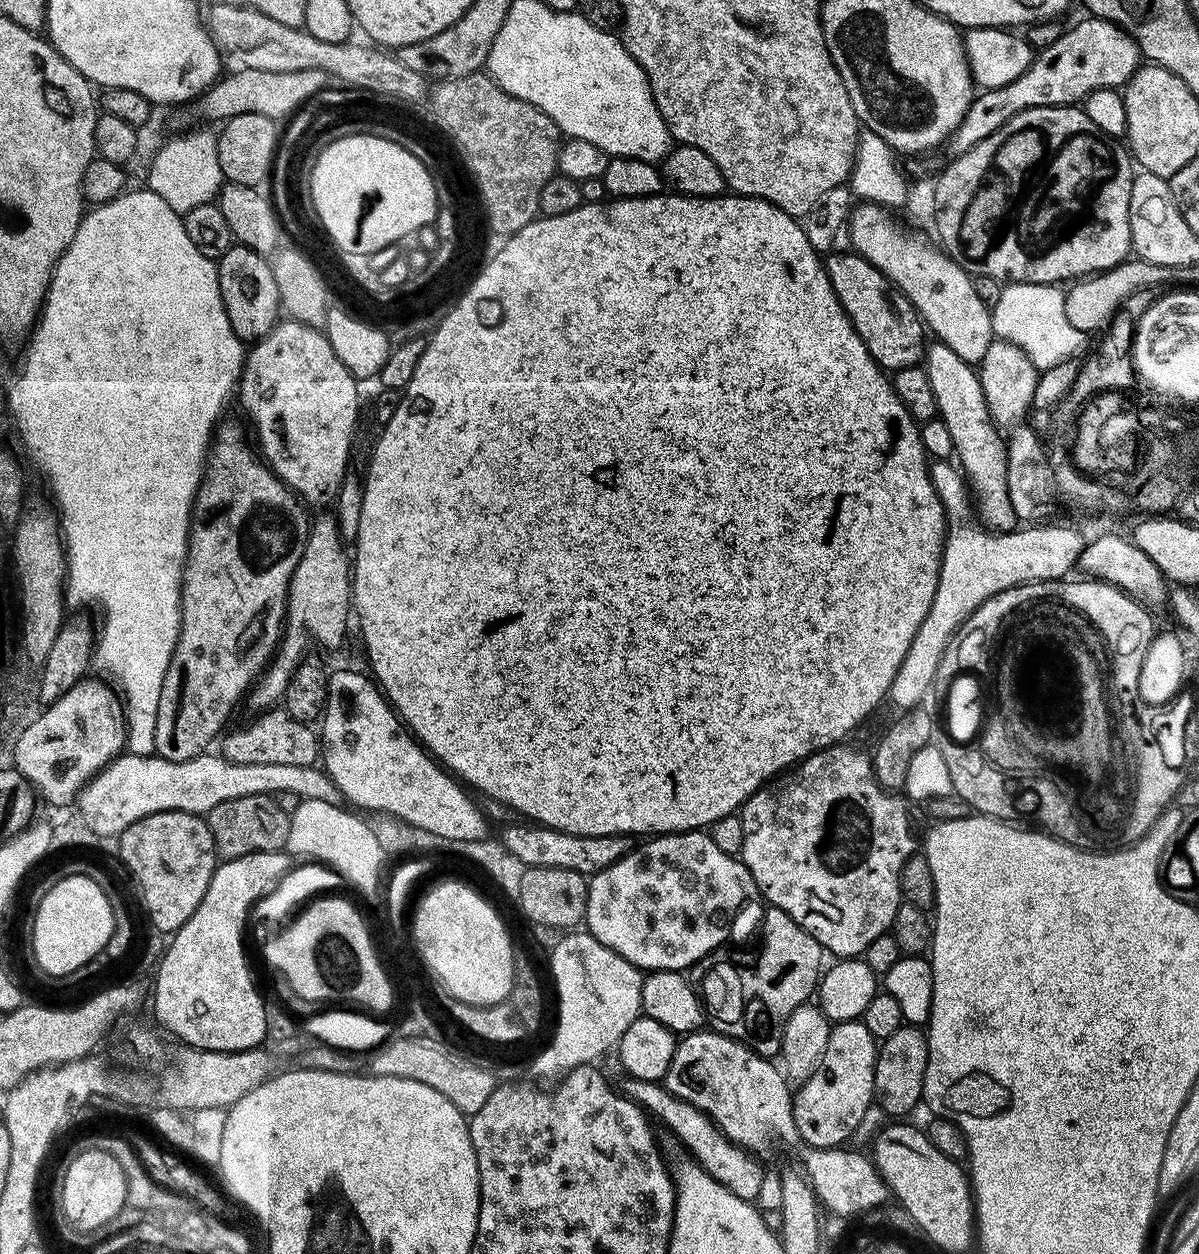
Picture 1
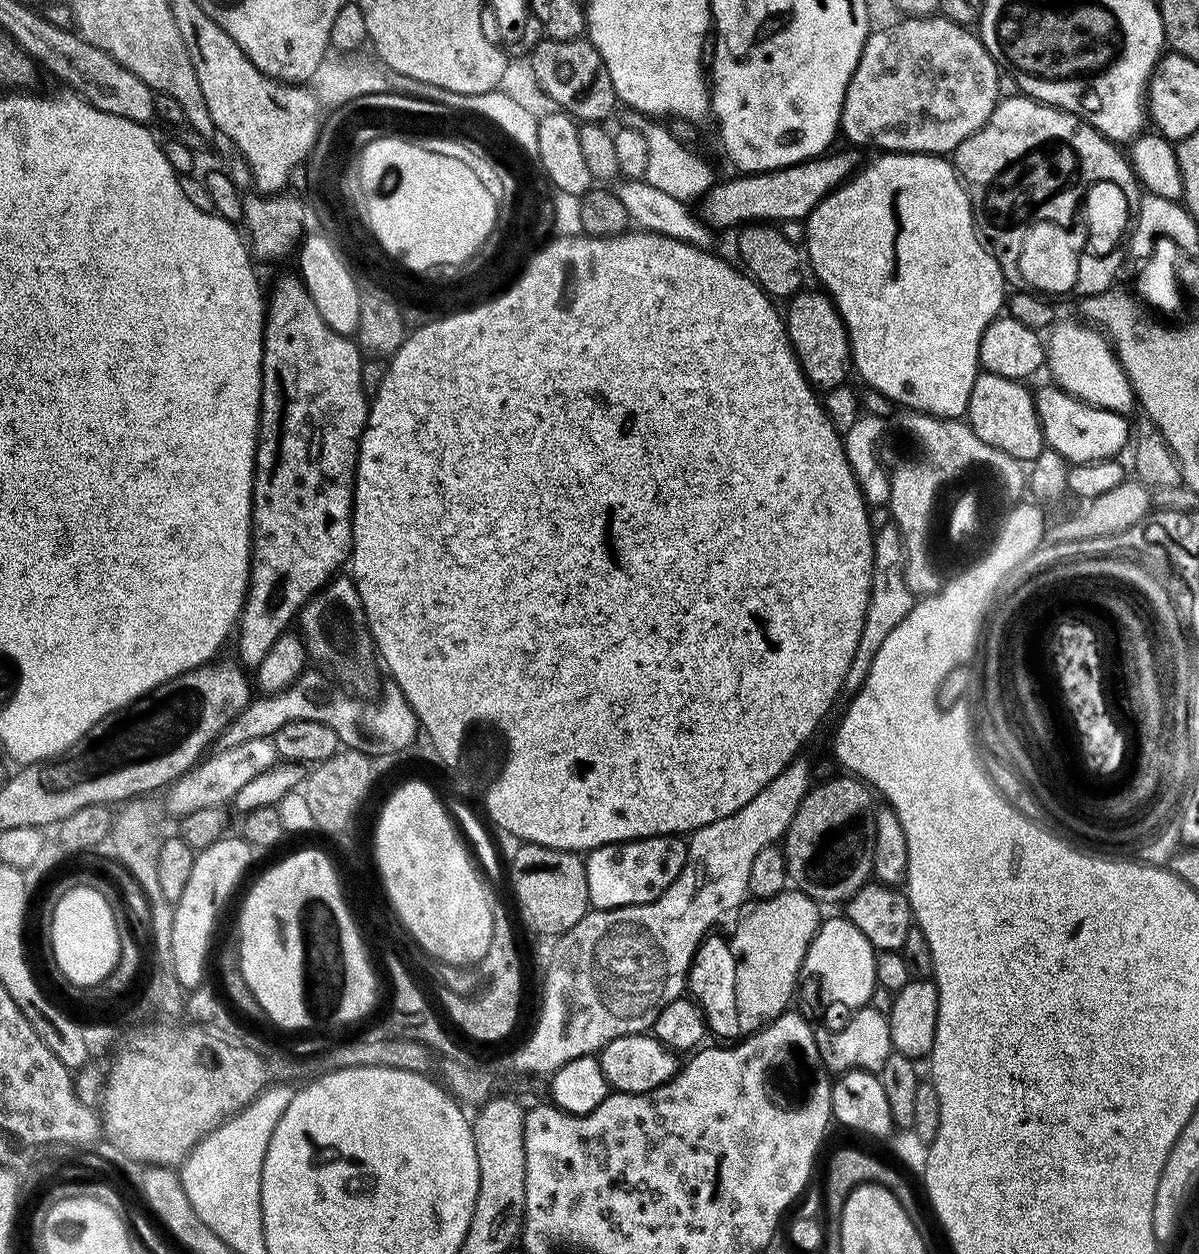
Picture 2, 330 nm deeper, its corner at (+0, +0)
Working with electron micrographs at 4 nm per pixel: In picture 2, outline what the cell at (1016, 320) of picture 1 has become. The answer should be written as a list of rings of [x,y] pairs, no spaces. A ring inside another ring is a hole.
[[[1062,320],[1051,329],[1052,340],[1049,339],[1046,346],[1046,366],[1055,379],[1053,381],[1057,387],[1085,404],[1129,415],[1128,412],[1136,406],[1135,392],[1111,341],[1099,329],[1081,325]]]

